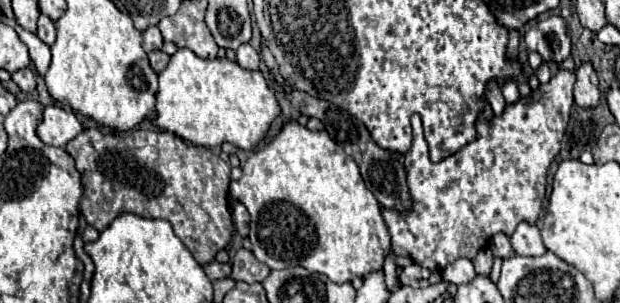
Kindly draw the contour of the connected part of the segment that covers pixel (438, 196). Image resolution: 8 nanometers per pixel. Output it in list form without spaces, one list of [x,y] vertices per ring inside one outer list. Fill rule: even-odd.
[[[559,69],[551,77],[551,81],[547,85],[541,85],[539,91],[533,91],[531,97],[527,99],[521,97],[515,105],[507,105],[501,117],[495,117],[491,123],[479,119],[477,123],[479,137],[461,151],[457,151],[455,155],[443,159],[441,163],[433,163],[429,159],[421,117],[413,115],[411,117],[413,147],[405,155],[405,167],[407,167],[407,181],[409,181],[411,197],[415,199],[415,207],[407,215],[399,215],[397,211],[383,209],[383,217],[391,233],[393,253],[411,257],[417,265],[423,265],[427,269],[443,269],[445,265],[461,257],[473,259],[477,255],[477,249],[489,245],[491,235],[499,231],[511,235],[521,221],[535,223],[539,219],[545,199],[549,165],[561,149],[561,139],[569,123],[569,111],[573,105],[573,83],[575,83],[575,75],[571,71]]]

